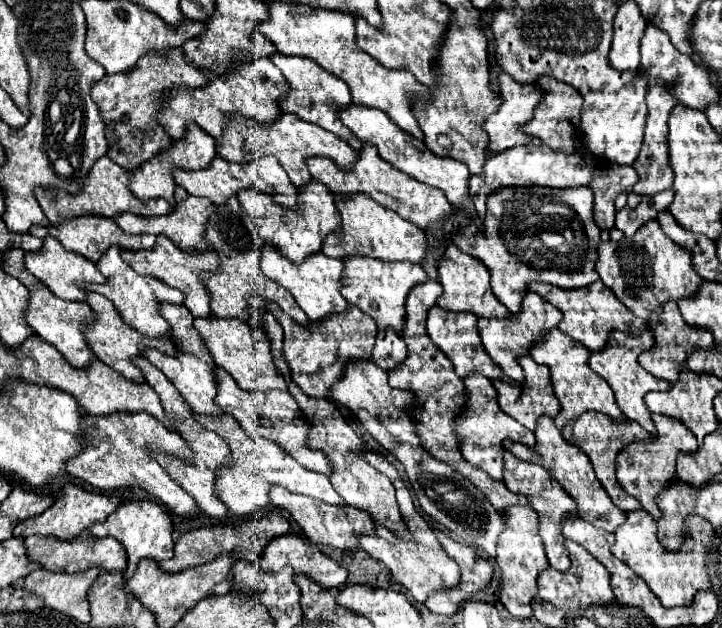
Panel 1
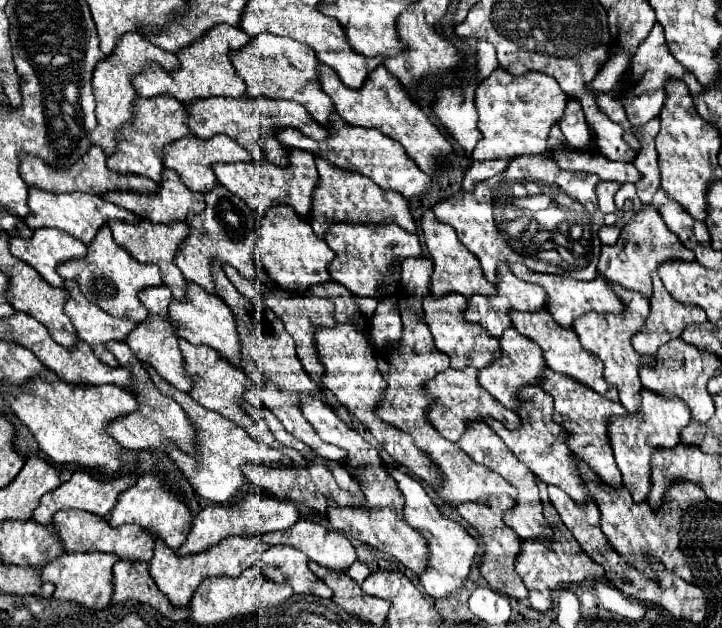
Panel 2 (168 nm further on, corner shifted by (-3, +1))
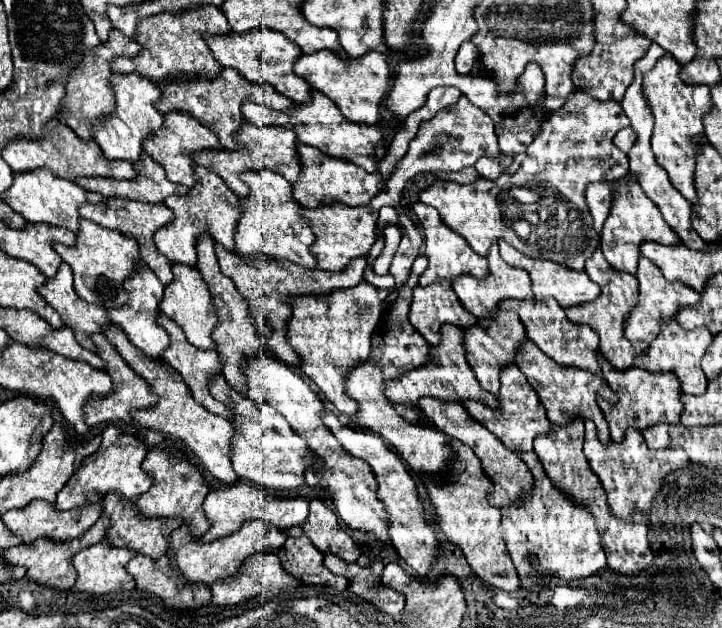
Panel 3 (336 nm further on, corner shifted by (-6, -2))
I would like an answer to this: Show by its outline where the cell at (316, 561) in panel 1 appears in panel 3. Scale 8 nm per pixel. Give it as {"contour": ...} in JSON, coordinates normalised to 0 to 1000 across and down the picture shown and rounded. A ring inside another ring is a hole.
{"contour":[[[445,795],[431,798],[428,823],[420,836],[414,836],[414,842],[434,858],[434,868],[447,877],[447,884],[470,884],[481,896],[492,896],[500,884],[500,871],[478,842],[472,842],[464,817],[456,814]]]}

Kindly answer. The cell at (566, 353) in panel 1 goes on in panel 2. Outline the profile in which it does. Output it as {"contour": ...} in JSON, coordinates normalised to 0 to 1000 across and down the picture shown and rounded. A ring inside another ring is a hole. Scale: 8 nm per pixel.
{"contour":[[[706,494],[704,503],[709,506],[709,516],[715,519],[717,529],[726,529],[726,535],[737,535],[737,541],[742,541],[742,548],[748,548],[751,554],[751,567],[759,586],[765,586],[767,592],[781,592],[798,605],[803,605],[806,611],[817,615],[820,621],[825,621],[834,631],[856,631],[853,618],[845,615],[837,599],[834,599],[834,580],[831,570],[814,557],[809,557],[803,551],[803,541],[798,535],[795,525],[781,525],[776,516],[770,516],[770,510],[765,510],[765,500],[759,494],[745,494],[745,497],[717,497],[717,494]]]}

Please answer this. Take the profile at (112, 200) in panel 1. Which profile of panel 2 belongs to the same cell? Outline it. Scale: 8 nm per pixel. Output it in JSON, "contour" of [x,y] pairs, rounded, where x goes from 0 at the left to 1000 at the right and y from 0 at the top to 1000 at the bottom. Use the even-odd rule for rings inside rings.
{"contour":[[[125,232],[125,239],[102,258],[97,268],[78,268],[64,258],[58,258],[53,248],[44,245],[28,245],[28,280],[39,296],[50,299],[66,299],[69,306],[125,306],[125,309],[141,309],[150,303],[191,303],[191,306],[216,306],[219,293],[213,287],[205,287],[202,280],[186,280],[186,277],[166,277],[155,274],[147,264],[147,245],[141,236]]]}

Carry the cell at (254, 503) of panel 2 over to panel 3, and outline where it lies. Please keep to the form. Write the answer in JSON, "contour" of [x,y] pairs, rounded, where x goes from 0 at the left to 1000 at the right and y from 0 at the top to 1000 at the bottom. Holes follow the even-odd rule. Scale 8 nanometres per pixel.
{"contour":[[[331,766],[314,779],[292,782],[281,801],[281,814],[284,814],[284,823],[289,826],[292,839],[278,855],[278,861],[289,865],[289,861],[298,861],[298,858],[306,858],[306,855],[314,855],[314,852],[331,846],[337,839],[337,833],[342,833],[348,826],[364,826],[392,846],[406,836],[417,836],[428,820],[428,801],[425,801],[425,795],[389,795],[386,788],[378,788],[367,775],[353,775],[353,772]]]}

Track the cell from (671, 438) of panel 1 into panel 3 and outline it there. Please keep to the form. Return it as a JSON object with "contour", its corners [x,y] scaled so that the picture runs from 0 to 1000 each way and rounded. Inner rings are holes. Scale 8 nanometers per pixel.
{"contour":[[[830,565],[830,581],[835,591],[835,600],[841,604],[843,616],[855,626],[855,642],[841,642],[838,635],[830,635],[830,648],[838,661],[838,670],[843,674],[846,702],[860,705],[863,693],[871,680],[880,680],[891,686],[891,680],[902,680],[902,674],[940,674],[946,661],[946,642],[943,642],[943,616],[940,604],[929,594],[918,597],[902,597],[885,584],[874,584],[874,591],[849,591],[846,581]]]}

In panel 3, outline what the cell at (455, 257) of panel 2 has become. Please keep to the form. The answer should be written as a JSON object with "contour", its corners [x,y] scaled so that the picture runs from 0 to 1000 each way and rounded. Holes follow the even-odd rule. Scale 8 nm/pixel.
{"contour":[[[575,323],[572,330],[575,342],[580,346],[583,358],[586,358],[586,371],[589,371],[589,409],[594,412],[594,425],[591,432],[583,438],[580,454],[591,457],[597,451],[602,451],[602,444],[633,444],[636,438],[655,438],[661,444],[672,444],[675,441],[675,412],[663,409],[658,400],[652,400],[652,393],[647,390],[647,384],[633,374],[625,361],[619,361],[611,349],[608,339],[589,323]]]}

